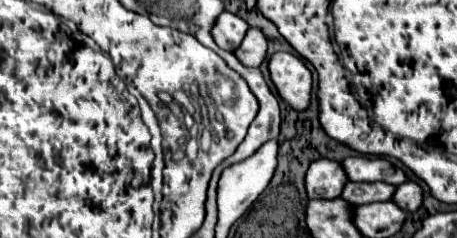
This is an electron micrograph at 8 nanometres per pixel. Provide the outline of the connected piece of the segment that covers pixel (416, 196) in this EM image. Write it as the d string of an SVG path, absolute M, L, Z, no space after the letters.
M408 181L408 183L402 183L396 187L394 195L392 195L392 201L404 211L408 213L414 213L420 205L422 205L422 189L420 185Z

